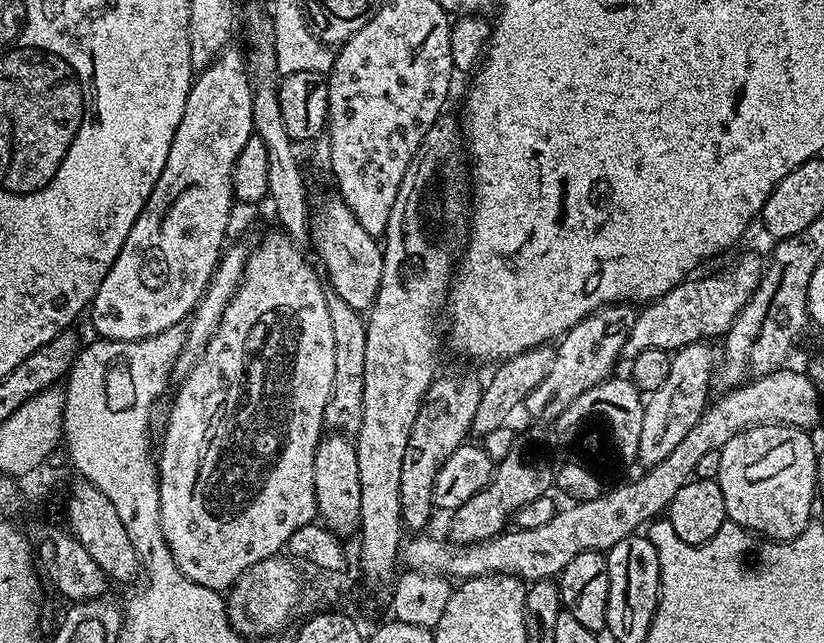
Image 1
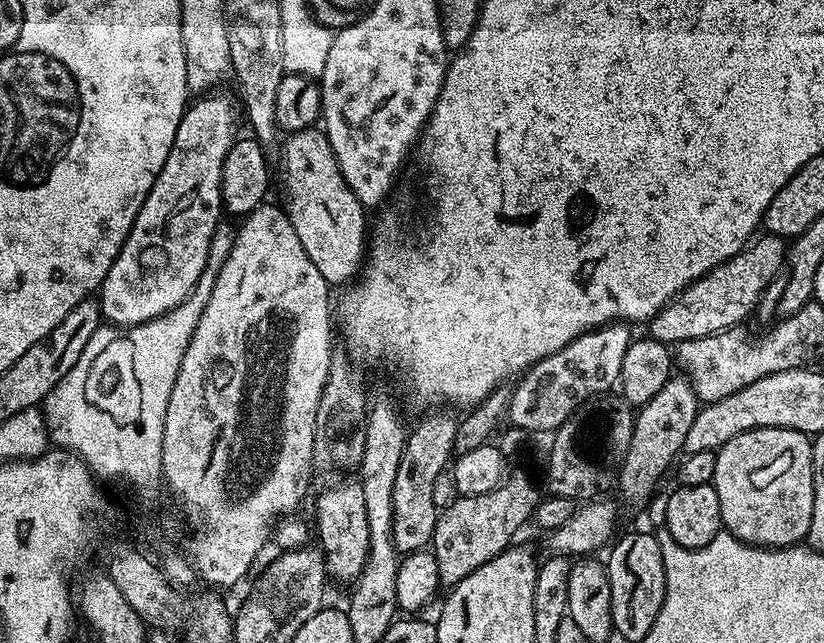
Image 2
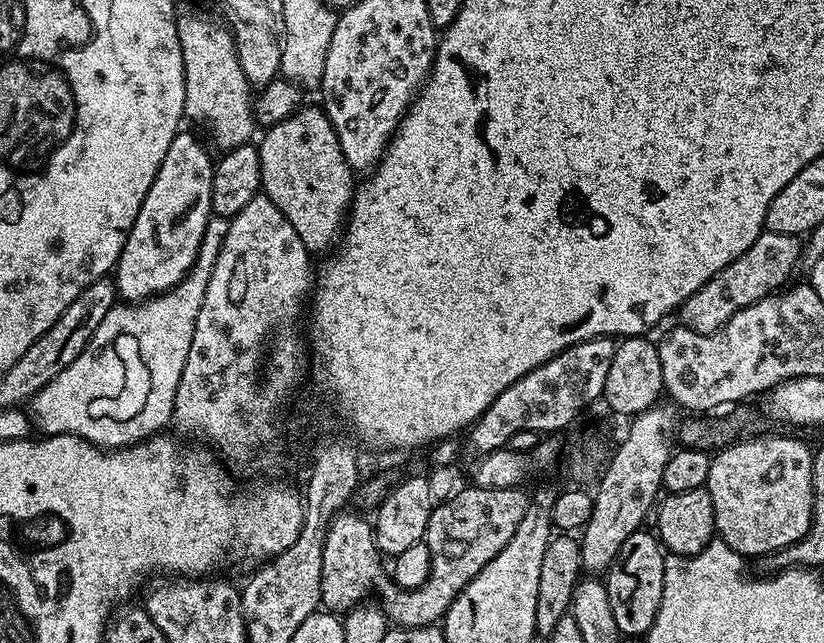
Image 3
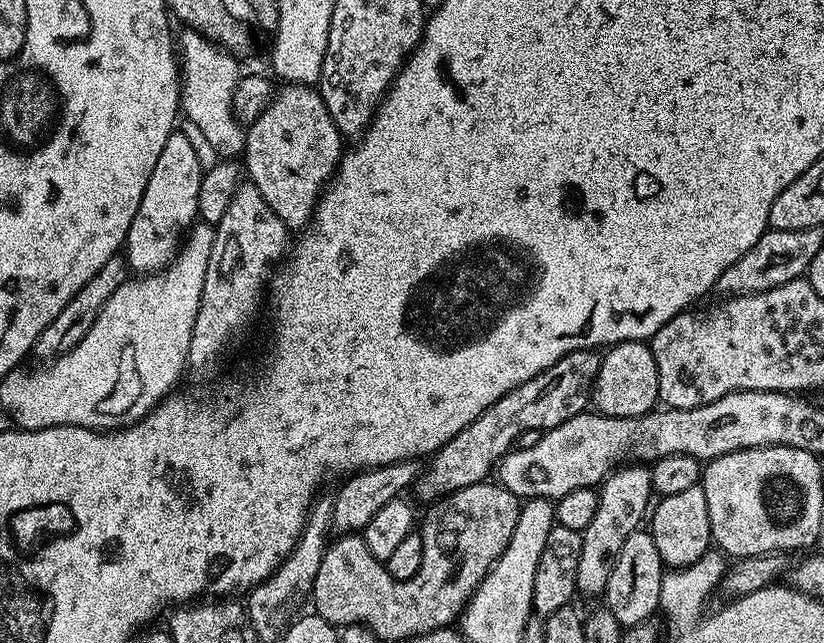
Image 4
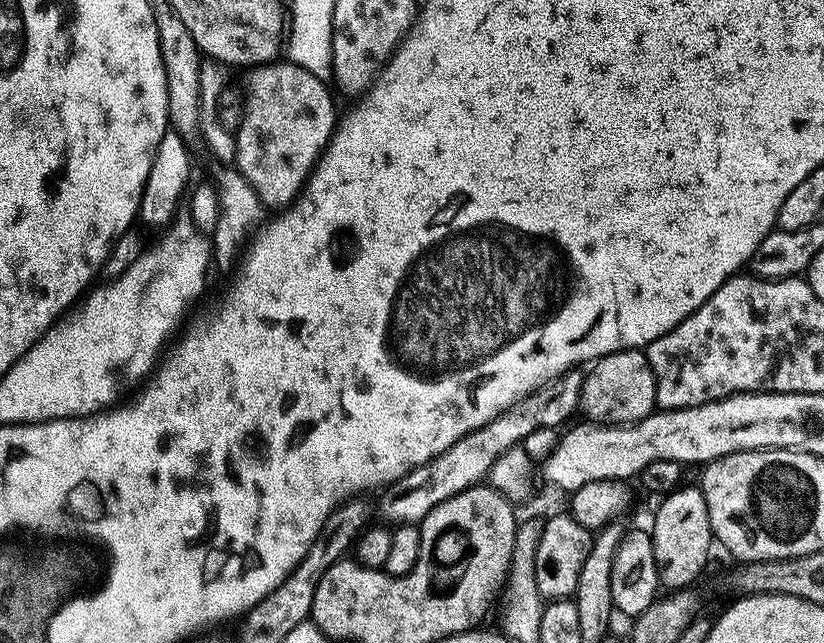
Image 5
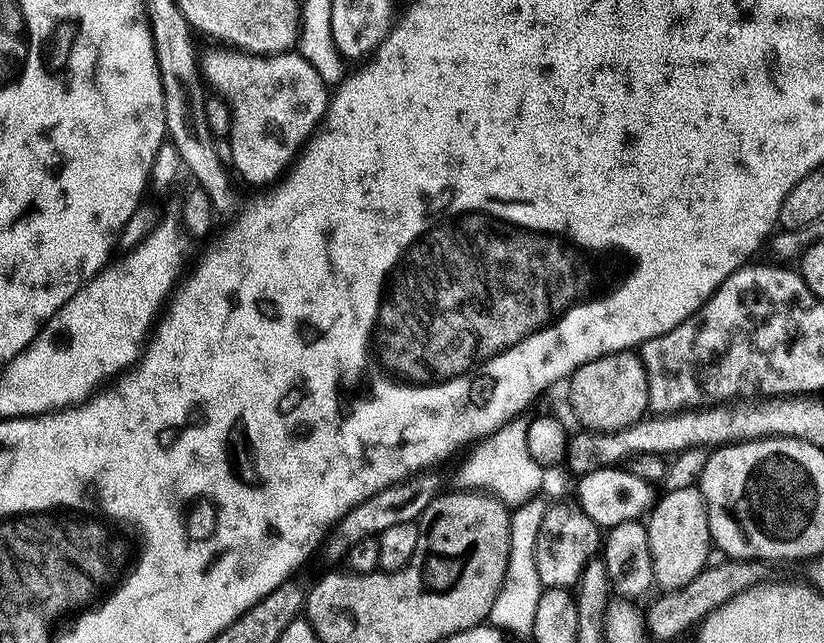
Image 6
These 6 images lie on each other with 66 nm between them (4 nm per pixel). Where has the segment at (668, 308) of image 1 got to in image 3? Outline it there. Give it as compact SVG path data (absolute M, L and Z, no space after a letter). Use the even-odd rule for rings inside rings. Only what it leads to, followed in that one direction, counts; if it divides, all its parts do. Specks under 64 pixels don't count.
M767 230L734 262L730 262L710 282L706 282L690 298L686 298L678 309L679 323L696 332L718 330L738 310L758 302L764 296L783 289L789 283L792 271L802 260L802 244L790 234L778 234ZM785 283L785 284L784 284Z

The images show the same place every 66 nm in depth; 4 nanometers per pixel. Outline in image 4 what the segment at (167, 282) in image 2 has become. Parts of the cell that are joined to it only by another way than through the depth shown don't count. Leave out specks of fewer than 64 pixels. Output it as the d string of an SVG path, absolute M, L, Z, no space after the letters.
M180 130L172 131L158 158L158 166L154 166L154 174L146 186L138 214L128 231L126 259L129 269L140 274L158 272L176 259L186 233L198 220L201 175L200 156L195 146Z

